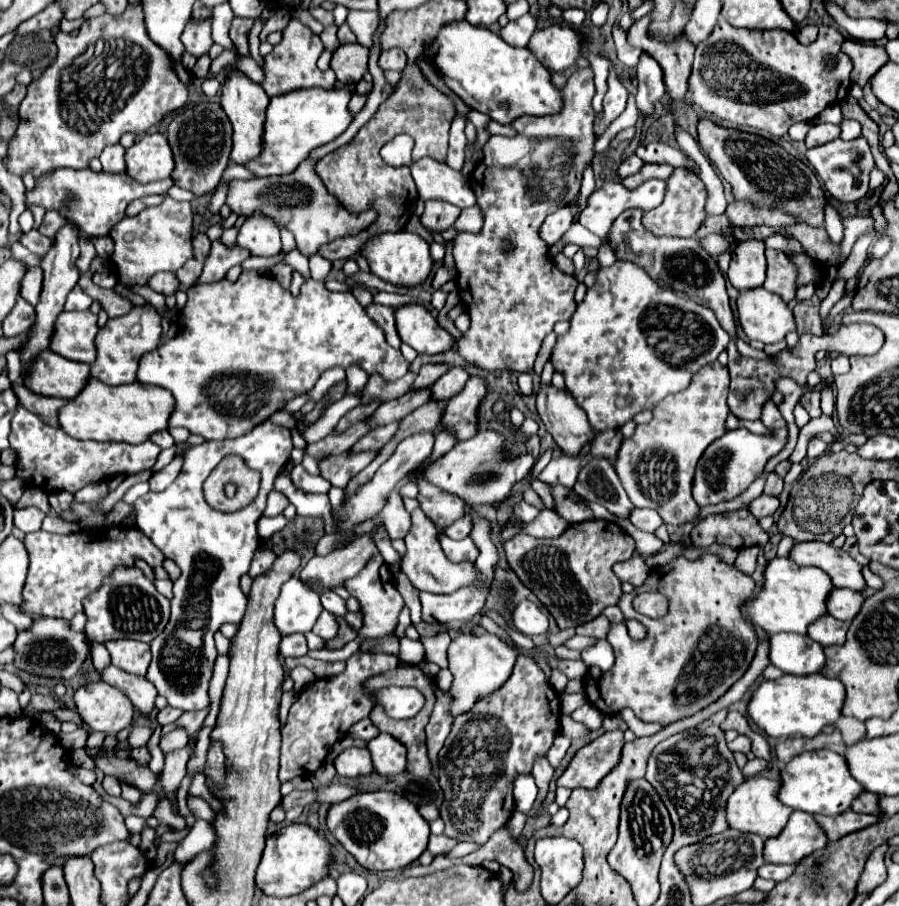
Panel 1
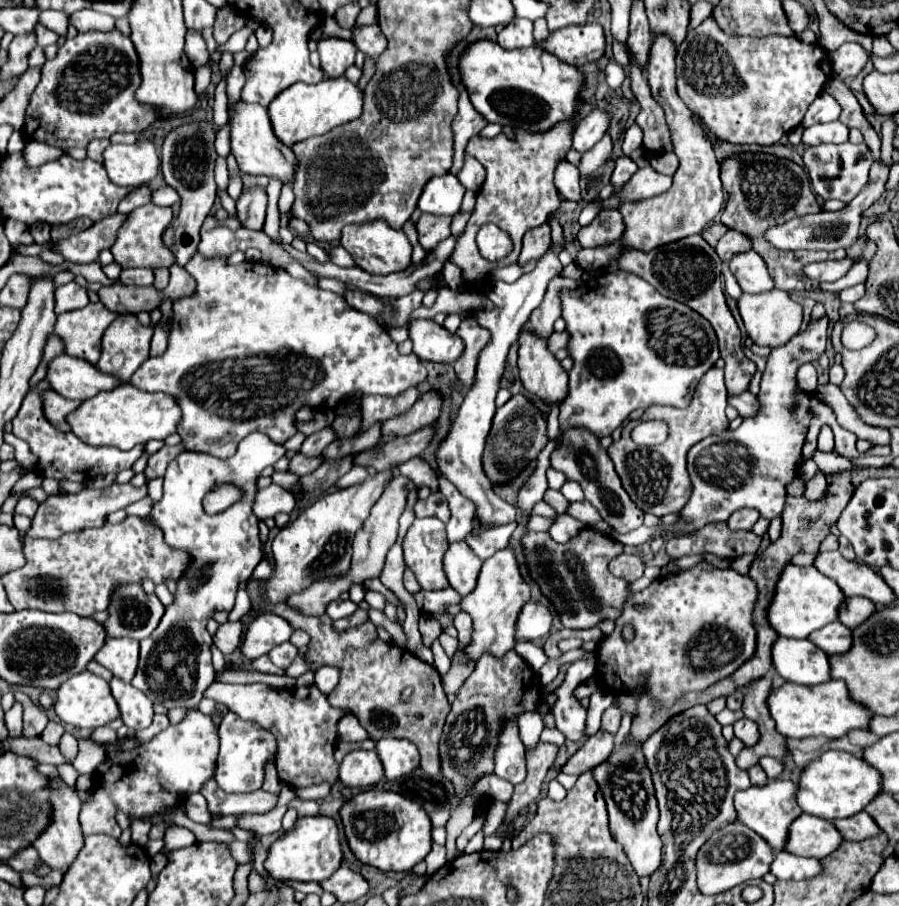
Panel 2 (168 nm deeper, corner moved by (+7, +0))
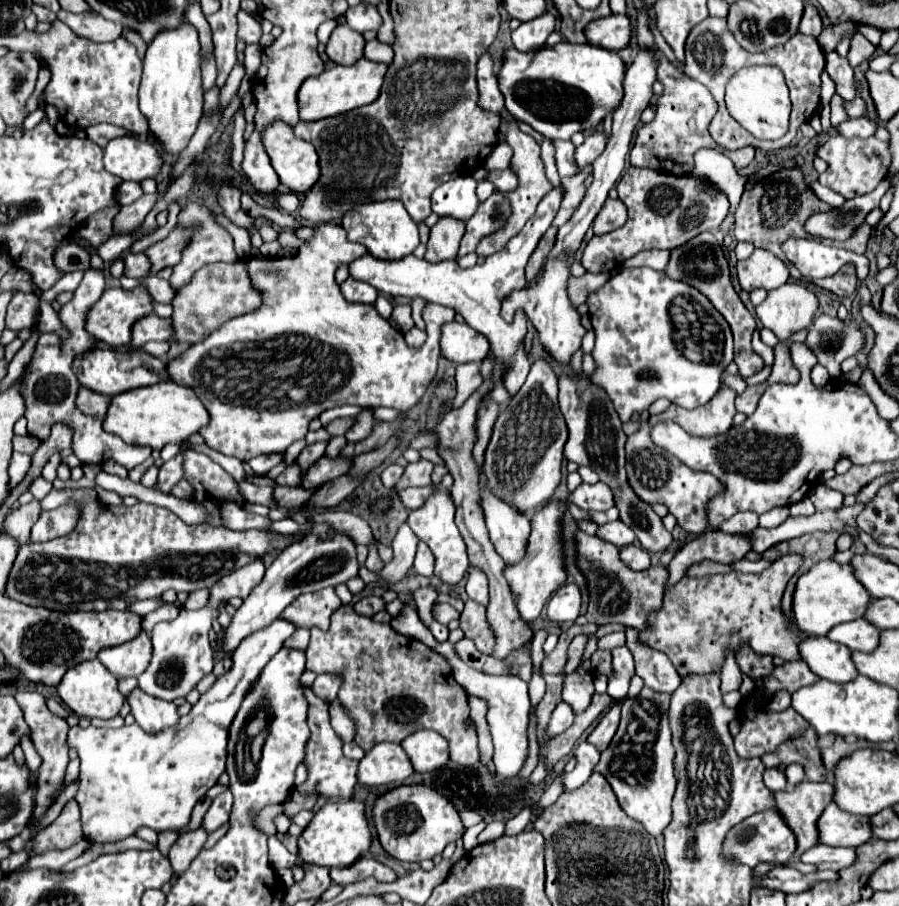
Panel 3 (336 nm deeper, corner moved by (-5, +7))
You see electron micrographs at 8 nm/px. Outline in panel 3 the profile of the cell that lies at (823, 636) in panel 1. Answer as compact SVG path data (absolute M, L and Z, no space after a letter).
M865 618L853 620L853 622L845 622L841 626L835 626L827 638L839 644L845 644L849 650L859 650L859 652L873 652L879 644L879 630L867 622Z

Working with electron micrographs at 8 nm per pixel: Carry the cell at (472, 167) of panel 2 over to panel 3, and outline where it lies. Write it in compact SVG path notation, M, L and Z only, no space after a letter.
M509 168L507 170L489 172L487 180L491 180L497 186L497 190L501 190L501 192L513 192L517 188L517 184L519 184L517 174L513 170L509 170Z

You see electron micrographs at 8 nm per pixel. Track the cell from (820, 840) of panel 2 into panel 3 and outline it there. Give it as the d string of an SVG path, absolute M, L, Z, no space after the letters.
M831 802L819 818L819 838L829 846L857 848L873 838L871 818L845 814L835 802Z

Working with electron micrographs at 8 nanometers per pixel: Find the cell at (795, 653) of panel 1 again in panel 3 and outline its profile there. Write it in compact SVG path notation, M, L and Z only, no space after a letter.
M811 636L811 638L803 640L799 644L799 652L801 652L801 658L809 664L809 668L817 676L821 676L829 682L845 684L859 676L853 660L851 660L851 650L843 644L831 642L827 636L825 638Z

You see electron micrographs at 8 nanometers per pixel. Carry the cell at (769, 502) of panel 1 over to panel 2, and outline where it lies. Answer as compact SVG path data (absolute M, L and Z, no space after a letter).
M739 509L727 519L729 529L751 529L761 515L755 509Z

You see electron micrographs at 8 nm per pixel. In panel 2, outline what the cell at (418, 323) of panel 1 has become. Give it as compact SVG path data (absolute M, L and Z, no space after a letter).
M427 319L409 321L409 339L413 341L413 353L423 361L453 363L463 353L463 341L455 333L449 333L443 325Z

